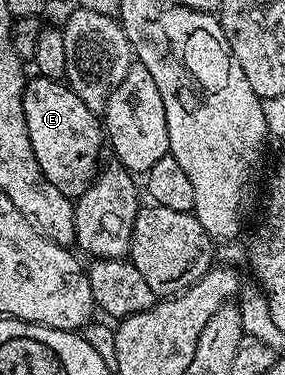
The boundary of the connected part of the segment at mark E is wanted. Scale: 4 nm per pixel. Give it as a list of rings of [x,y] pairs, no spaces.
[[[40,74],[34,77],[25,82],[23,118],[27,118],[27,134],[31,138],[31,150],[35,150],[35,162],[39,162],[43,178],[59,194],[70,198],[82,196],[93,185],[102,163],[101,144],[103,148],[107,140],[102,121],[98,113],[87,110],[83,98],[76,96],[68,84]]]

